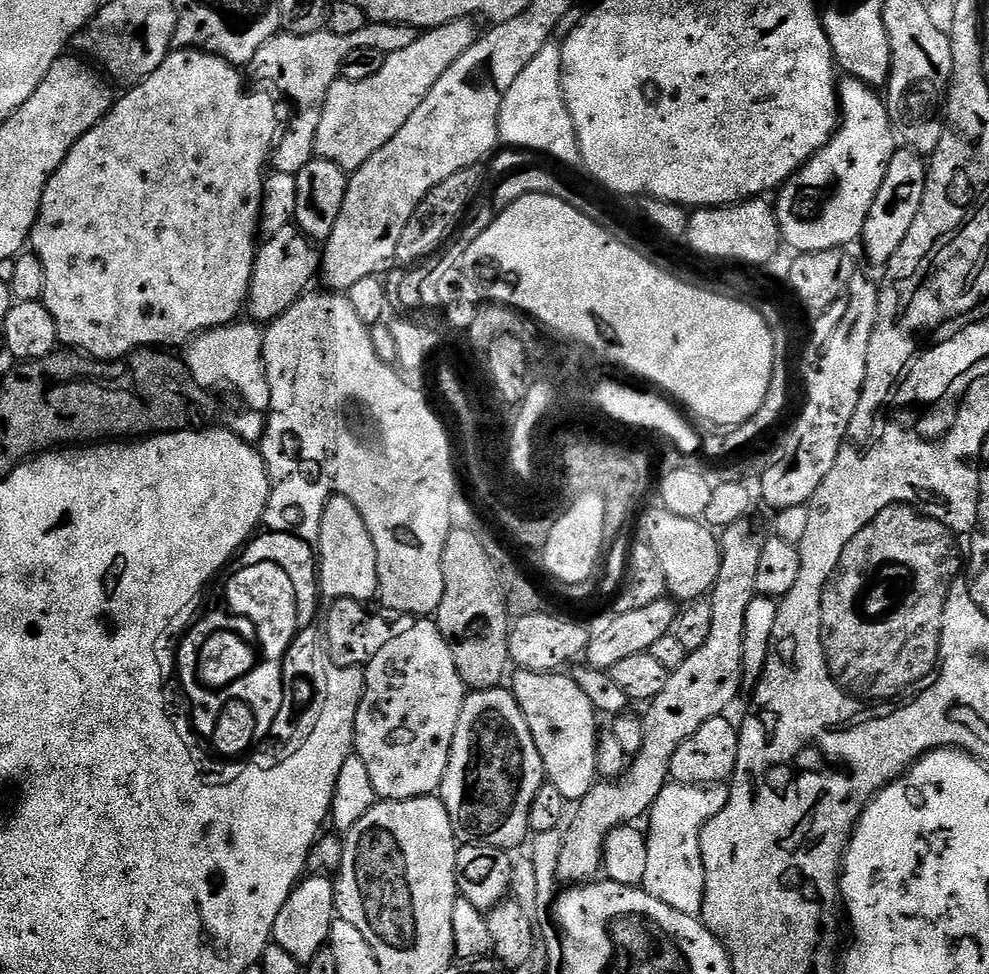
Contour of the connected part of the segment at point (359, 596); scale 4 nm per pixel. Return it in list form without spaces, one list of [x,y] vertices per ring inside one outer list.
[[[333,495],[332,501],[320,516],[320,548],[318,544],[318,588],[333,600],[358,600],[368,602],[376,596],[378,566],[374,554],[374,542],[362,514],[345,496]]]

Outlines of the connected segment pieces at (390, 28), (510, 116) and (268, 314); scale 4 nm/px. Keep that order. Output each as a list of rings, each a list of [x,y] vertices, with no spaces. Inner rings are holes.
[[[368,22],[356,34],[346,34],[343,36],[342,34],[321,30],[314,34],[306,34],[305,36],[277,34],[271,36],[266,42],[262,42],[261,48],[258,49],[258,54],[254,54],[250,71],[262,83],[273,84],[296,107],[296,113],[293,114],[292,121],[288,124],[288,129],[285,132],[283,129],[279,133],[278,143],[275,145],[270,157],[271,167],[282,174],[290,174],[295,177],[298,174],[298,170],[302,170],[302,166],[306,166],[306,162],[314,159],[316,156],[316,131],[318,130],[318,122],[322,118],[320,106],[326,98],[329,86],[338,78],[338,69],[342,58],[346,58],[346,54],[350,54],[350,50],[369,48],[370,50],[378,50],[385,54],[406,50],[406,46],[410,46],[416,41],[417,35],[417,29],[408,28],[404,24],[373,24]]]
[[[549,42],[534,54],[530,66],[514,78],[514,86],[504,95],[500,107],[500,140],[516,148],[533,148],[536,152],[549,152],[564,164],[580,164],[580,151],[576,145],[576,131],[564,101],[560,74],[562,58],[560,44]]]
[[[289,226],[278,230],[278,234],[267,237],[259,245],[256,253],[256,261],[254,262],[254,274],[250,282],[250,290],[248,291],[248,303],[246,312],[253,321],[271,322],[279,318],[286,310],[290,310],[290,306],[294,306],[294,302],[300,299],[309,291],[312,279],[317,279],[318,273],[322,268],[322,256],[318,251],[317,245],[309,240],[307,236],[300,233],[299,228]]]

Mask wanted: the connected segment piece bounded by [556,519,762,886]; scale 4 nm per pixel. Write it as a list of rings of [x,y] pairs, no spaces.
[[[747,519],[734,522],[729,528],[723,529],[719,533],[720,541],[720,569],[718,578],[714,582],[710,599],[707,601],[710,606],[712,625],[710,635],[706,637],[706,642],[698,646],[698,650],[687,653],[685,661],[677,669],[669,671],[666,678],[666,686],[647,705],[648,708],[642,712],[644,722],[644,737],[642,738],[642,750],[638,750],[636,755],[631,757],[628,769],[622,773],[619,780],[615,782],[597,782],[575,805],[576,813],[571,813],[566,827],[563,829],[564,841],[560,844],[560,853],[556,856],[556,876],[561,880],[561,885],[575,886],[591,881],[599,877],[602,872],[602,861],[604,858],[604,843],[608,835],[615,828],[622,828],[636,822],[636,819],[647,817],[652,811],[654,802],[658,794],[670,783],[672,775],[672,763],[674,754],[678,754],[678,746],[686,742],[710,718],[725,715],[728,707],[736,700],[736,695],[740,692],[740,684],[745,683],[744,667],[742,666],[742,642],[746,634],[746,610],[750,602],[756,595],[756,583],[758,582],[758,558],[762,558],[762,536],[752,532]]]

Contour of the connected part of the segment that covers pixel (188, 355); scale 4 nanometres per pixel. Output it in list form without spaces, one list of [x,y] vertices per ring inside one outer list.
[[[256,322],[240,323],[212,328],[209,332],[192,337],[183,349],[182,359],[198,387],[216,390],[219,384],[225,384],[244,399],[245,409],[267,413],[270,406],[270,382],[264,369],[264,328]]]

